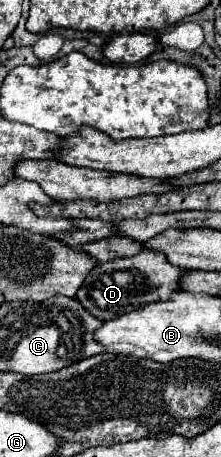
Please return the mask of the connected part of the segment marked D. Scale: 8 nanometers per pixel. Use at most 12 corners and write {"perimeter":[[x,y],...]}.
{"perimeter":[[160,251],[98,263],[76,299],[102,321],[168,301],[184,269]]}

